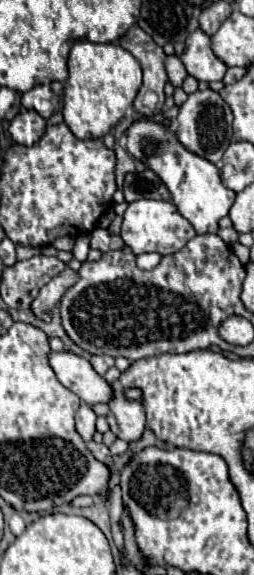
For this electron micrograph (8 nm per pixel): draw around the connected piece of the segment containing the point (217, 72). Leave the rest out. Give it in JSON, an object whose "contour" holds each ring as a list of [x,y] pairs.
{"contour":[[[195,30],[193,34],[187,36],[181,62],[187,74],[199,82],[221,80],[227,70],[227,66],[213,54],[211,40],[203,30]]]}

